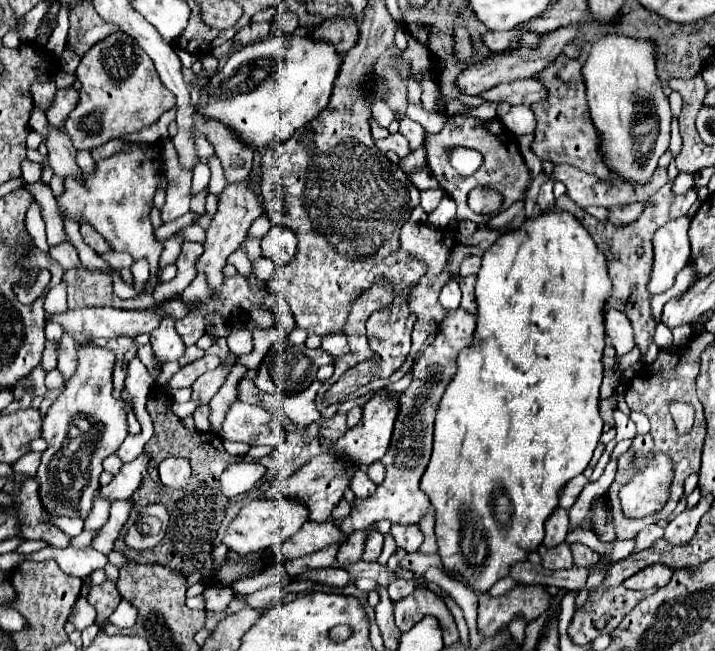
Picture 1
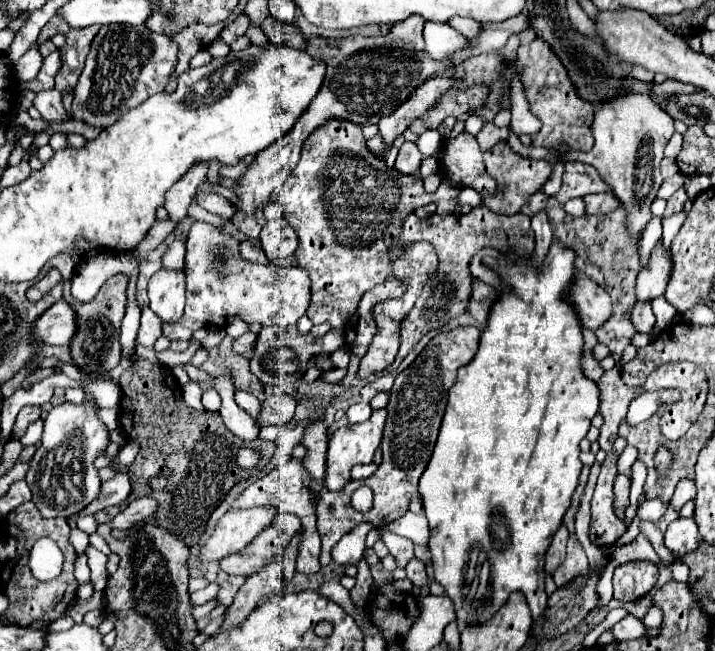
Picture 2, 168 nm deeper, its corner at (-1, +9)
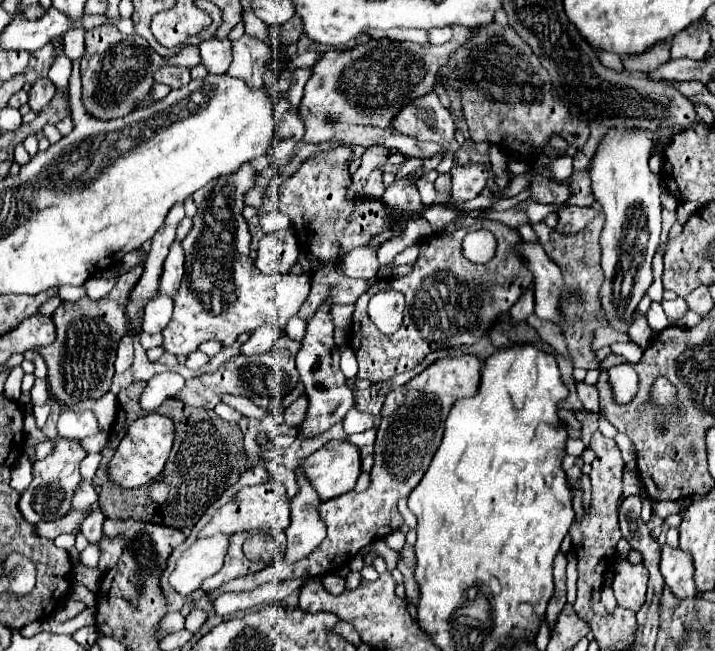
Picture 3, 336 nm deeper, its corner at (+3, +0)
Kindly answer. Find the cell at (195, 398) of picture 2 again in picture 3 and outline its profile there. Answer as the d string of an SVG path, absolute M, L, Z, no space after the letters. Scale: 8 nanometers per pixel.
M282 335L276 341L276 349L270 349L262 355L252 355L252 357L236 355L234 359L224 363L216 373L188 379L184 389L176 395L176 399L180 399L186 405L218 405L220 395L230 393L230 395L248 397L258 407L272 407L280 403L298 385L298 371L296 371L294 359L300 347L302 347L300 341L292 341L290 337Z

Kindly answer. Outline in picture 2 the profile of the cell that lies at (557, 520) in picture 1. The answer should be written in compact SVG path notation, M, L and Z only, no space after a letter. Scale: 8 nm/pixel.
M560 526L560 530L554 534L552 546L548 550L548 560L546 560L546 572L550 576L554 576L558 562L562 562L562 558L566 558L566 538L568 538L568 530L566 530L566 526Z

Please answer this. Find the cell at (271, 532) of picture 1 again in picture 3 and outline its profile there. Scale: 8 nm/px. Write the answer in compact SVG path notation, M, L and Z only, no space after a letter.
M218 533L198 539L176 561L176 569L170 575L170 583L178 593L192 593L200 589L200 583L222 569L222 561L228 553L230 535Z

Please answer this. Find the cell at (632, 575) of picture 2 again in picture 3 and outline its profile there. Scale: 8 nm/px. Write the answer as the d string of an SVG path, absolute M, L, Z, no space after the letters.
M616 559L612 589L620 607L638 611L646 599L646 583L648 571L644 565L632 565L624 559Z

